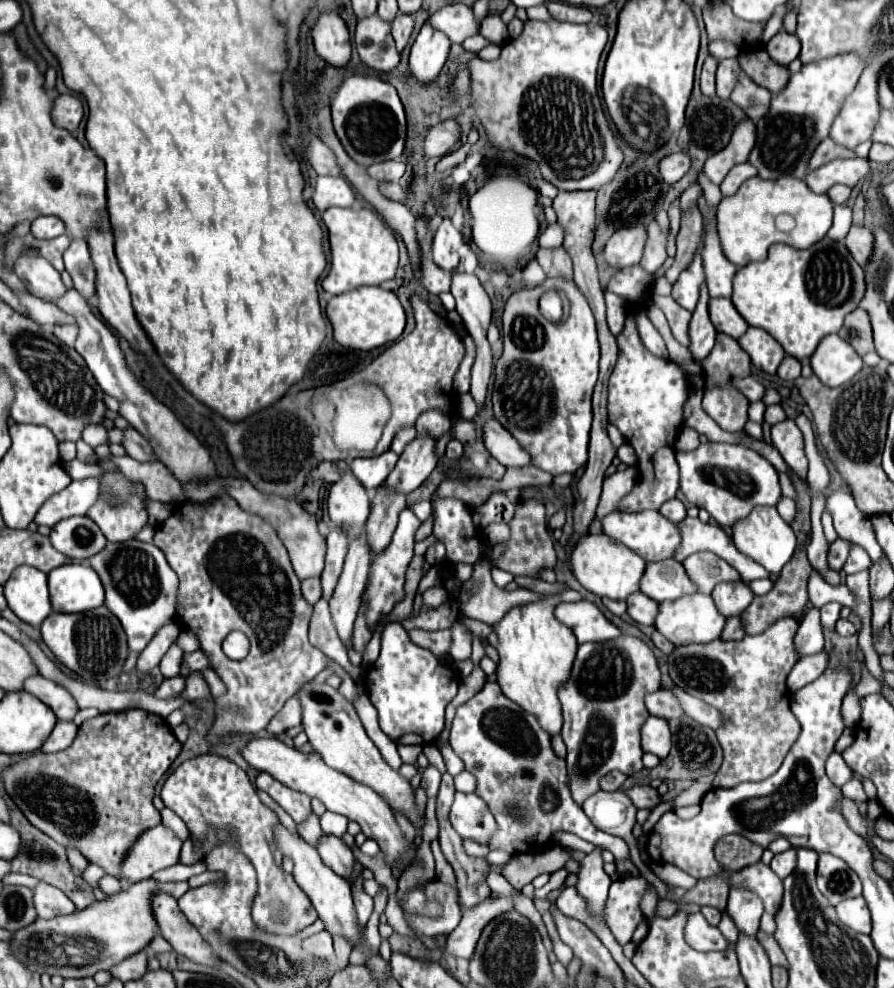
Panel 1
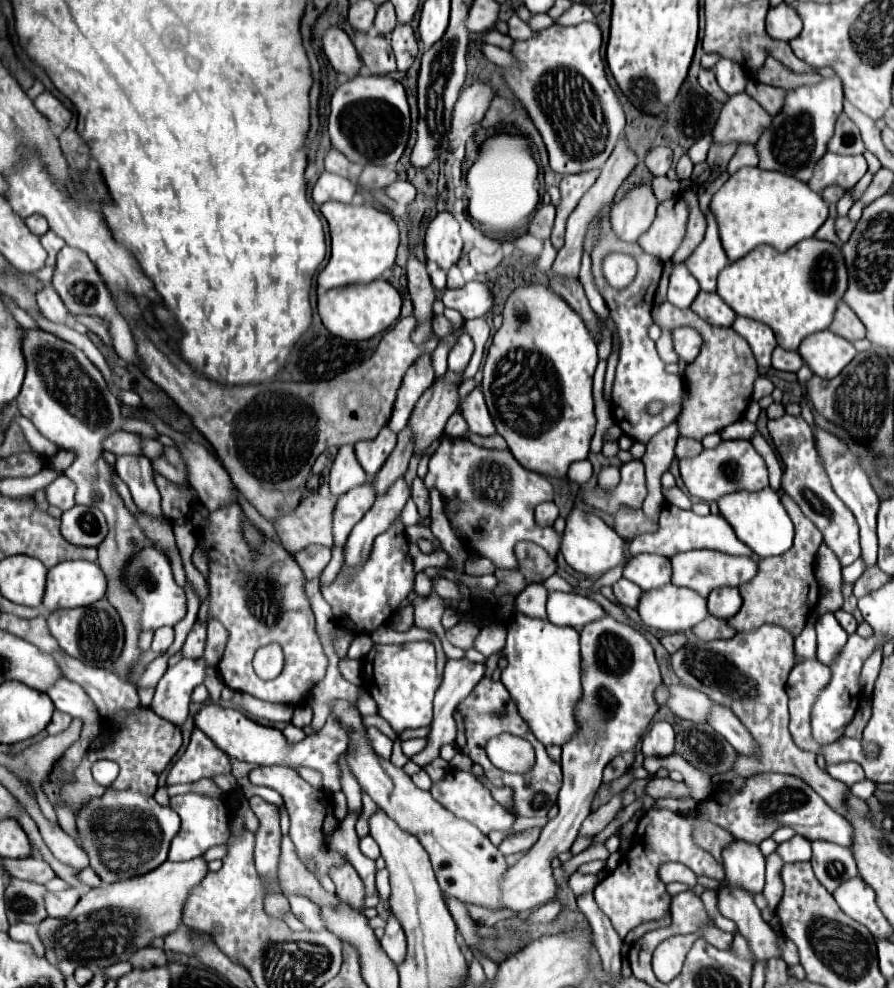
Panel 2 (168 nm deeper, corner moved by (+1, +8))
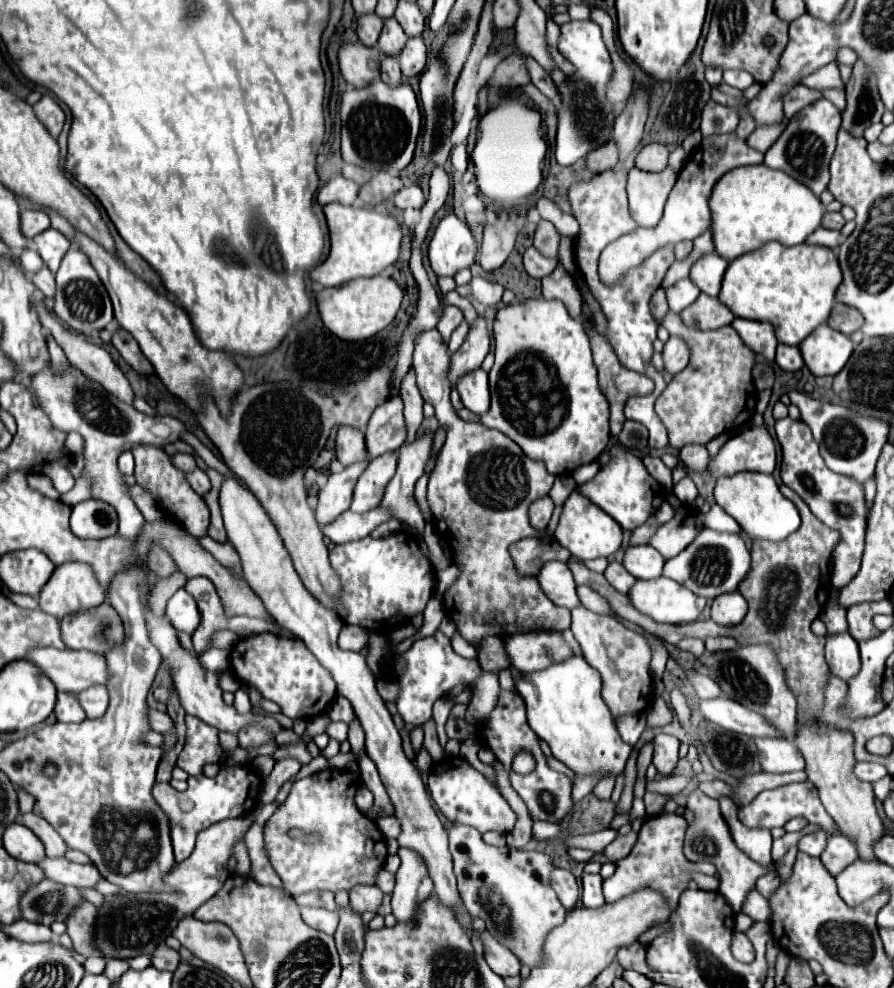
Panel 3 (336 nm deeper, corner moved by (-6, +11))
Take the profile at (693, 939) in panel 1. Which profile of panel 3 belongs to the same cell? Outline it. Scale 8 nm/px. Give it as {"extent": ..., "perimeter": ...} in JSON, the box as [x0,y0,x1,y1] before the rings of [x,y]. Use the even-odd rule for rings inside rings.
{"extent":[732,932,754,962],"perimeter":[[[734,932],[734,936],[732,936],[732,956],[740,962],[752,962],[754,960],[754,948],[752,948],[750,940],[746,938],[746,934]]]}

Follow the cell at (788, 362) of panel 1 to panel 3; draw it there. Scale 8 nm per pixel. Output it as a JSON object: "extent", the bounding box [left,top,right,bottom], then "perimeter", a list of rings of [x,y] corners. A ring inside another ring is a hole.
{"extent":[776,344,804,372],"perimeter":[[[778,344],[778,350],[776,350],[776,364],[782,368],[782,370],[788,370],[788,372],[796,372],[804,366],[804,360],[802,360],[802,354],[798,350],[798,346],[786,346],[786,344]]]}

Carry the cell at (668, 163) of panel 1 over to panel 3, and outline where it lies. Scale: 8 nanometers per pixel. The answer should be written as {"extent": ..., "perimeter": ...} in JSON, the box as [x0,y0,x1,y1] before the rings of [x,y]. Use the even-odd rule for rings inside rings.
{"extent":[636,144,668,172],"perimeter":[[[648,144],[636,156],[636,168],[648,172],[662,172],[668,166],[668,148],[664,144]]]}

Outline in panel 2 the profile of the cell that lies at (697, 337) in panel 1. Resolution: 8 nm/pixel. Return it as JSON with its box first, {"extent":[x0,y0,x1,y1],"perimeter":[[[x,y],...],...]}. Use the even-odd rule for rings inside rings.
{"extent":[671,327,701,363],"perimeter":[[[691,327],[673,329],[671,339],[673,339],[673,347],[675,347],[675,353],[677,353],[679,361],[691,363],[699,355],[701,335],[695,329],[691,329]]]}

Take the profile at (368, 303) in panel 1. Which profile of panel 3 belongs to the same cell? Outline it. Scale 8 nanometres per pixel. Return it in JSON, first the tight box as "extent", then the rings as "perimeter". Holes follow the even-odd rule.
{"extent":[316,276,404,340],"perimeter":[[[384,276],[356,278],[336,288],[324,288],[322,292],[316,294],[324,326],[342,340],[366,340],[384,330],[396,318],[402,298],[404,298],[402,288],[392,278]]]}

